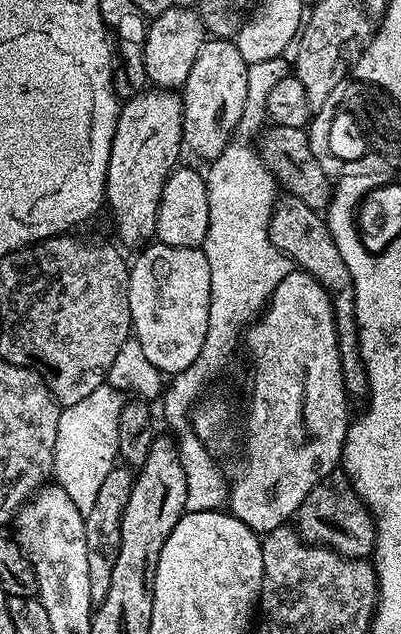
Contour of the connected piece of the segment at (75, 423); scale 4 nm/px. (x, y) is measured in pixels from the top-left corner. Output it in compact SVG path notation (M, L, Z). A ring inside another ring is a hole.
M104 384L89 392L85 400L77 400L77 404L62 407L59 411L53 478L57 485L69 492L69 500L73 500L84 516L93 508L105 476L116 469L119 458L119 417L124 401L123 391Z

